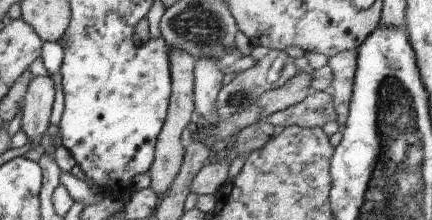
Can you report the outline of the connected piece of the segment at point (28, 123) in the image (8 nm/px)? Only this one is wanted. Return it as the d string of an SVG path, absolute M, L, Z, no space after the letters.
M36 76L30 80L22 100L20 128L31 143L31 149L40 149L39 142L49 126L49 114L53 104L53 82L47 77Z

